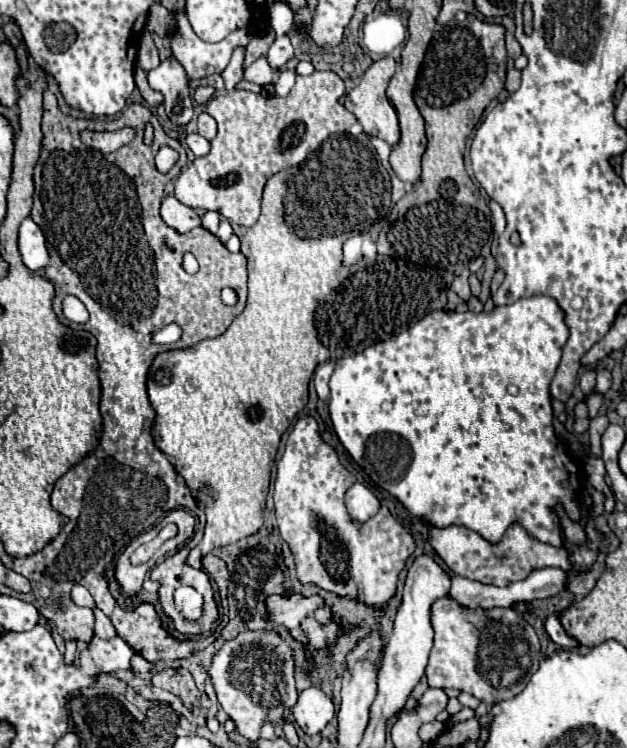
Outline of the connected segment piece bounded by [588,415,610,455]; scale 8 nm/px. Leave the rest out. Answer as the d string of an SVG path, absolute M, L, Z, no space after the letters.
M598 415L598 417L594 417L590 421L590 427L588 427L588 433L590 433L590 451L594 455L600 455L600 451L602 451L600 449L600 437L606 431L608 425L610 425L610 421L608 421L606 415Z

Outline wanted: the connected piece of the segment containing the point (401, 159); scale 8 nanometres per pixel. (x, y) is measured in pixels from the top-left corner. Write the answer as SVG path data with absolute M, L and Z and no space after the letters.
M388 85L388 99L394 105L400 121L400 143L392 149L390 165L404 183L420 179L420 159L426 149L424 119L412 97L414 85Z

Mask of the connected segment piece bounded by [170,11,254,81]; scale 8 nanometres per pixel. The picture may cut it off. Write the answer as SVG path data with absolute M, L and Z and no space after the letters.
M178 11L176 15L176 29L174 33L170 35L170 49L172 49L172 55L180 61L180 65L184 67L188 79L202 79L202 77L208 77L208 75L214 75L214 73L222 73L232 57L232 51L236 47L246 47L250 43L250 39L254 37L254 29L250 25L242 27L242 29L236 29L232 31L226 39L218 41L218 43L206 43L202 41L192 29L190 29L190 23L188 23L188 17L186 17L186 11Z

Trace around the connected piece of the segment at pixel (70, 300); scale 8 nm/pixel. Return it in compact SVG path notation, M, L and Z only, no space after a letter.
M66 295L64 297L64 301L62 301L62 313L72 323L86 323L88 321L88 309L74 295Z

